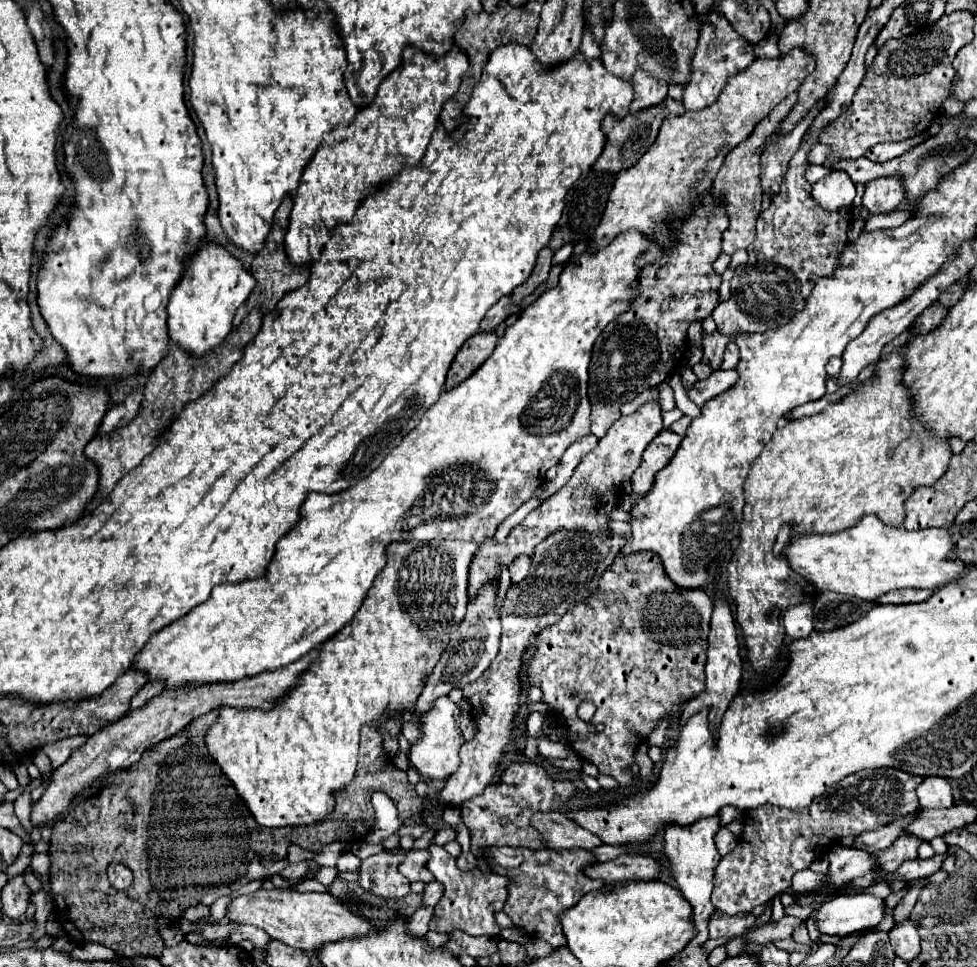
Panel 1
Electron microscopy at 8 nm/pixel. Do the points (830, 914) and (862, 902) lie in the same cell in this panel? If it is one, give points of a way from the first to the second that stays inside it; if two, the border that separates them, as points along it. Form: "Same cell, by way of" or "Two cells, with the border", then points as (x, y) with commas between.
Same cell, by way of (846, 914)

